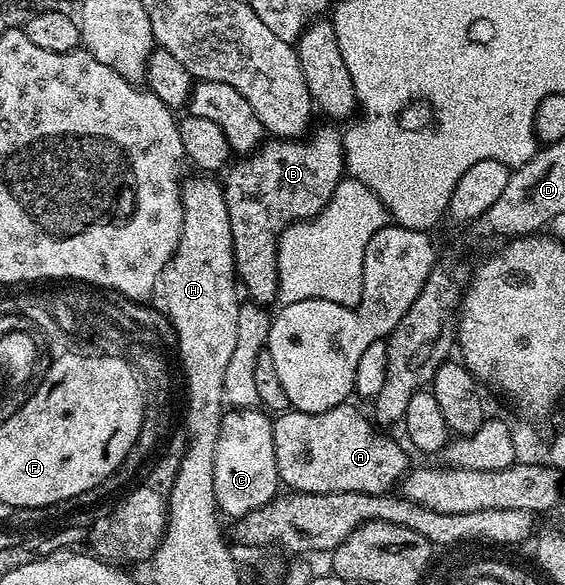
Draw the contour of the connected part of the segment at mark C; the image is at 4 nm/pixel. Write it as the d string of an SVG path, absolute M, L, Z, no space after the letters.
M254 407L225 410L220 418L218 445L214 449L214 497L221 516L229 520L241 519L246 513L254 513L262 505L276 498L281 490L278 461L274 461L274 433L272 419L263 410Z

